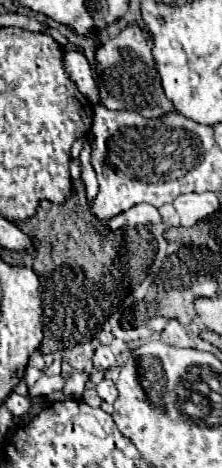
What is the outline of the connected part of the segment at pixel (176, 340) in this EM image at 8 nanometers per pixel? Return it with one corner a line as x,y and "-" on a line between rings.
169,320
169,324
161,332
161,340
169,346
179,346
179,348
193,346
193,340
187,336
185,326
181,326
177,320

